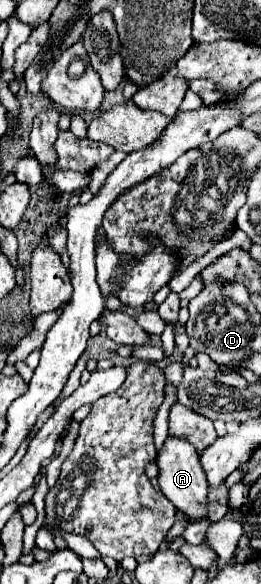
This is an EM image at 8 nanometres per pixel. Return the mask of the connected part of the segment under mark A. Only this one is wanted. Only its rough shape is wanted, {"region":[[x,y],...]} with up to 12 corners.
{"region":[[185,439],[157,455],[163,495],[191,521],[209,517],[209,485]]}

